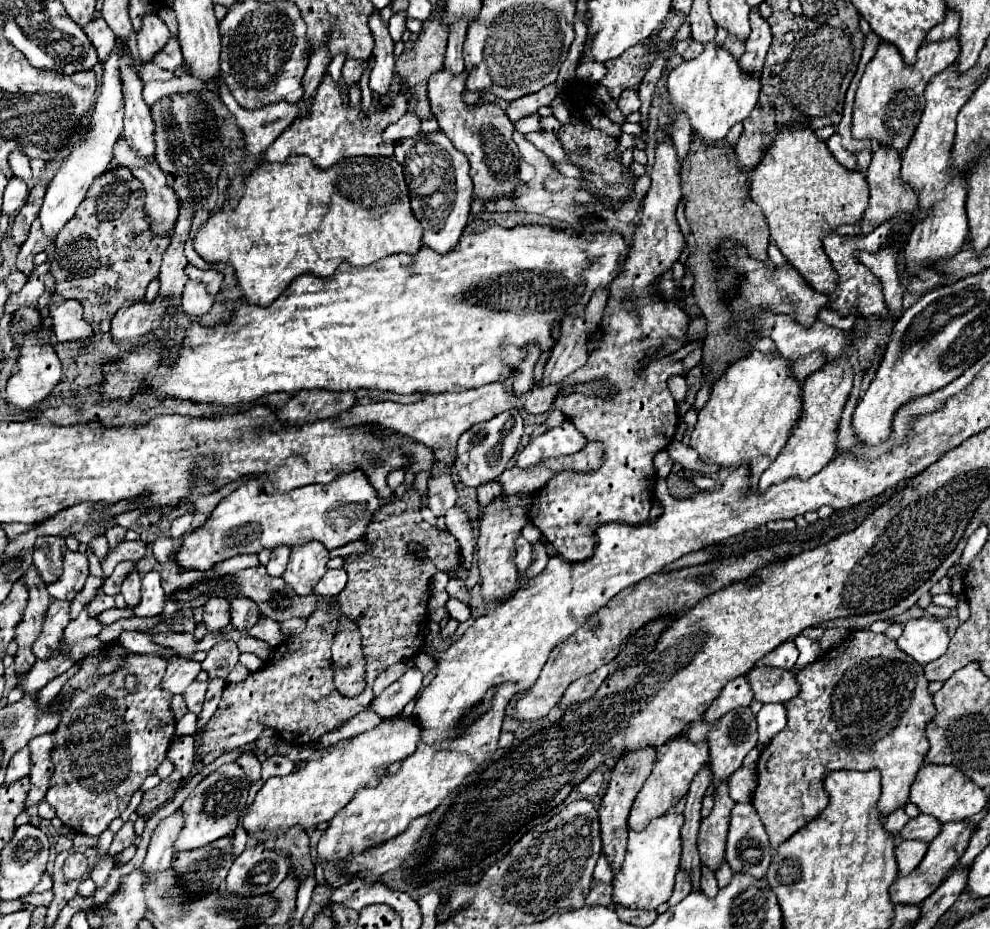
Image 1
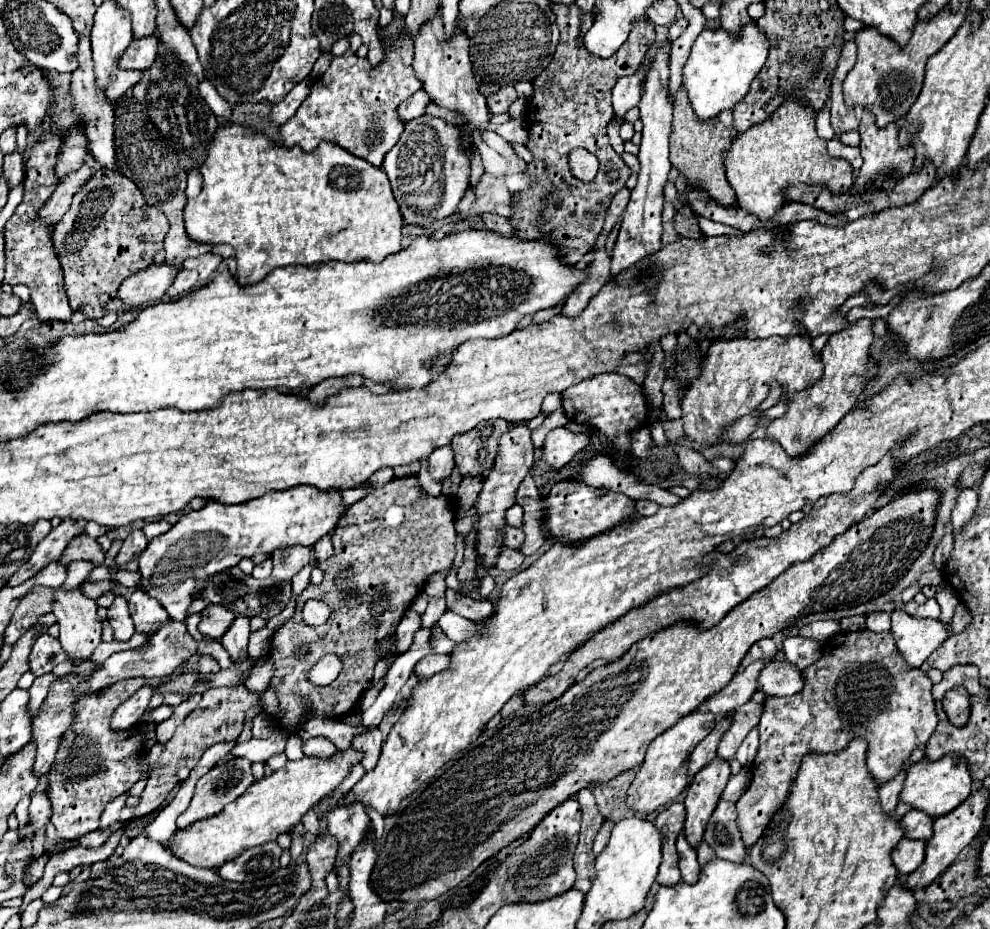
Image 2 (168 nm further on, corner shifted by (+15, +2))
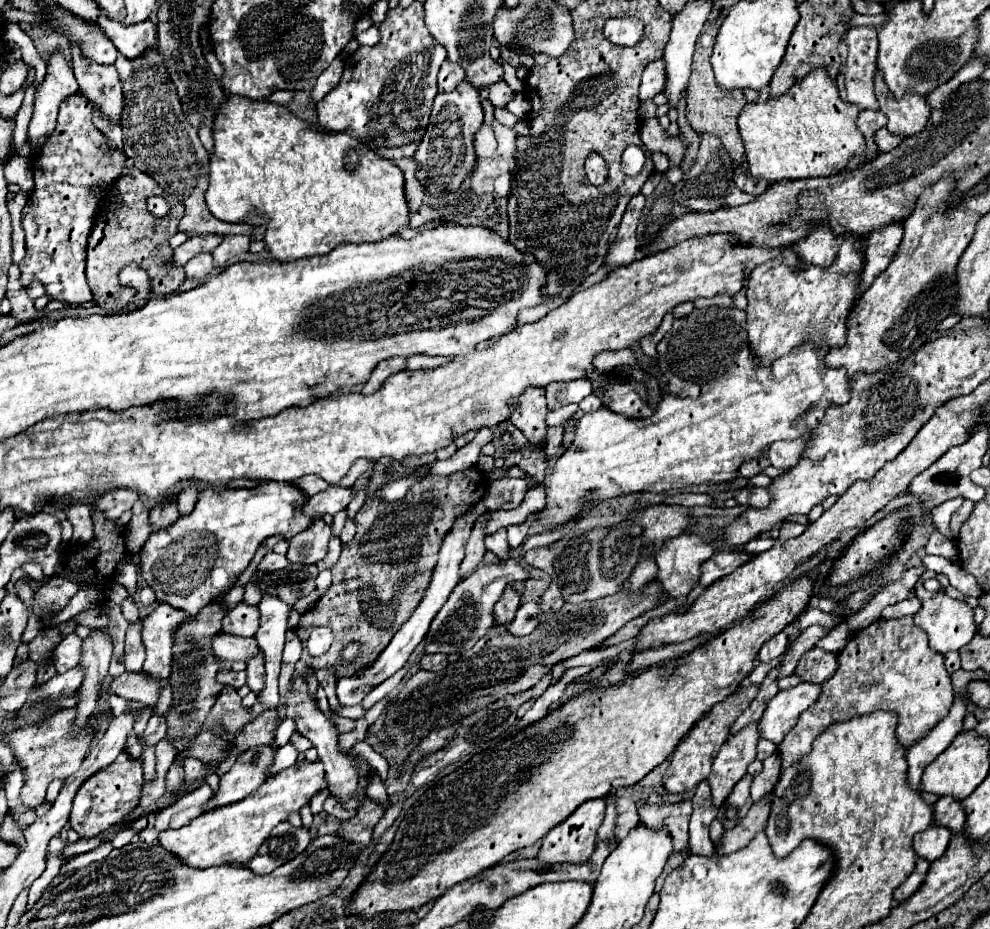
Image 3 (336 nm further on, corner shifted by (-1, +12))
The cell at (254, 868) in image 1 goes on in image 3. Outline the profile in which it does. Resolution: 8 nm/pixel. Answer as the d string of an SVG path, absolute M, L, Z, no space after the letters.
M280 822L272 834L258 848L258 854L252 858L248 868L254 874L270 874L278 866L290 862L296 854L304 852L310 844L310 832L304 826L292 826L290 822Z

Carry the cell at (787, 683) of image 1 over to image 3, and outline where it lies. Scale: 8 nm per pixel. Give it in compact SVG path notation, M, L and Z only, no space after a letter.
M812 648L806 652L796 668L796 676L800 676L804 682L822 684L824 680L832 678L838 670L838 654L826 652L820 648Z

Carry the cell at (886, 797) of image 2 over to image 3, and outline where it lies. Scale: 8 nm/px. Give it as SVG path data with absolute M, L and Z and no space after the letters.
M956 694L948 716L944 716L944 720L940 720L926 736L922 736L918 742L914 742L908 748L908 754L906 754L906 760L910 766L908 784L912 788L920 788L920 778L922 778L924 768L930 762L934 762L938 758L938 754L944 752L952 744L956 734L962 730L964 714L966 714L966 702L964 702L962 694Z

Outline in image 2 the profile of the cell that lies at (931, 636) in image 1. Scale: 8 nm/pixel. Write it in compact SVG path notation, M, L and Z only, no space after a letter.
M902 610L892 612L890 632L896 648L912 668L918 668L948 638L946 626L940 620L914 618Z

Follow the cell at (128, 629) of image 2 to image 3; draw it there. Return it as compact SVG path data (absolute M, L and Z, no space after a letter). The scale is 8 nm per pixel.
M142 622L128 626L126 648L124 648L126 672L142 672L142 664L146 656L144 656L144 644L140 640L140 632L142 632Z

